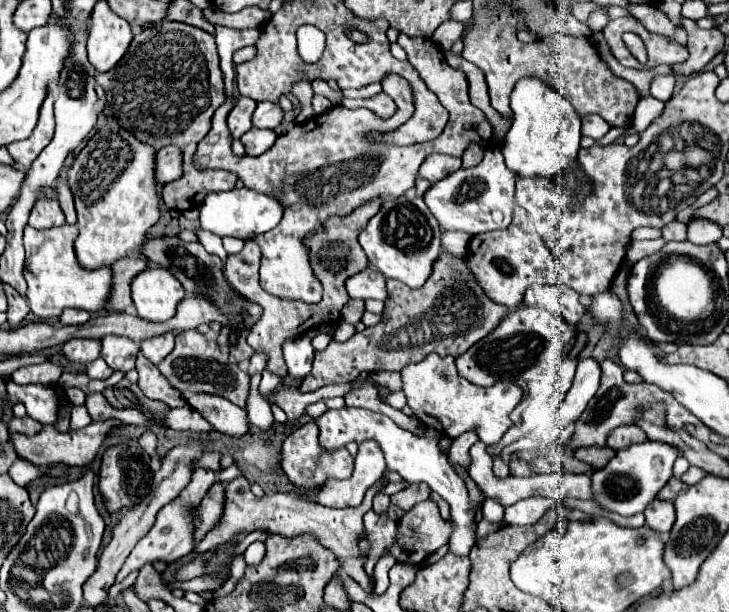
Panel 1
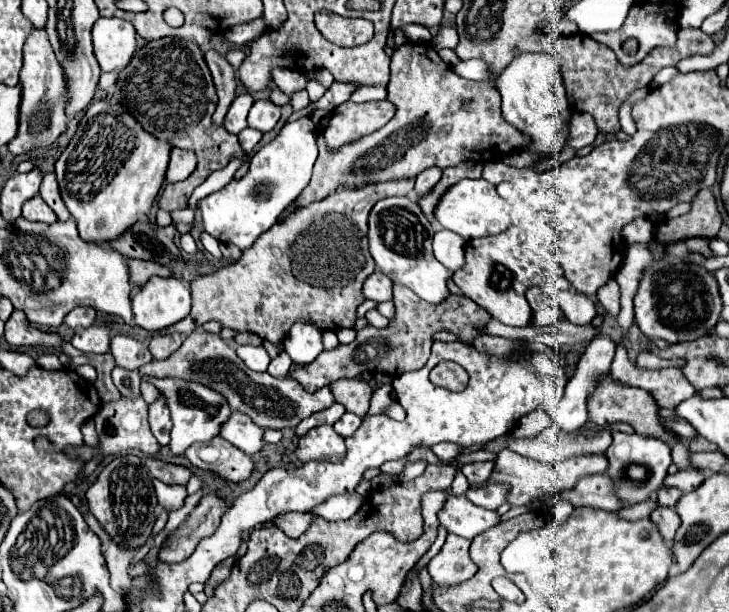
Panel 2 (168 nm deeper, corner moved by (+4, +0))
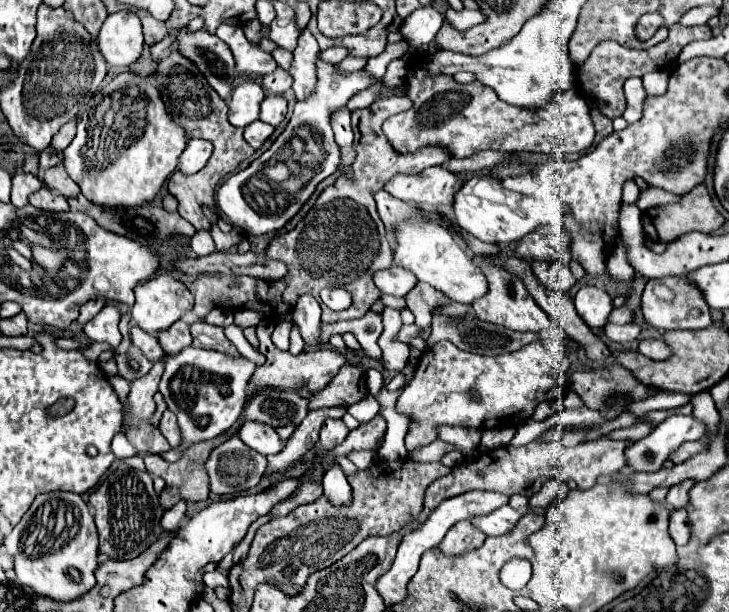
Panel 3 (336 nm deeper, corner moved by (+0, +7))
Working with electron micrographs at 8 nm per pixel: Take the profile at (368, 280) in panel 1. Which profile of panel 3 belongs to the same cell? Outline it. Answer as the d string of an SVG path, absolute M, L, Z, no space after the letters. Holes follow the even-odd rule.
M390 266L390 268L378 270L378 274L374 274L374 284L378 286L378 290L382 294L404 296L404 294L408 294L414 288L416 278L406 268Z

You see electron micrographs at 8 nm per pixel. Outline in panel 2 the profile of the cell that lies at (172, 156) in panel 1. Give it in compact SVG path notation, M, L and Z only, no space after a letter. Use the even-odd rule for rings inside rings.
M172 149L170 155L170 165L166 171L166 181L176 183L176 181L184 181L190 177L190 173L196 169L196 153L194 151L186 151L186 149Z

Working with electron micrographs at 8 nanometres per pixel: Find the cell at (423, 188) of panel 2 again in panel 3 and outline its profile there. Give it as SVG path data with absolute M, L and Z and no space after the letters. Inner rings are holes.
M444 166L426 168L414 176L394 176L386 190L404 202L414 202L428 208L452 208L456 176Z

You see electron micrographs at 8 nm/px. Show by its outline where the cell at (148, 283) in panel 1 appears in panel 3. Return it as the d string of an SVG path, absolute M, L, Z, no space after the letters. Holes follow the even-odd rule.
M154 276L138 284L136 304L132 308L134 322L148 334L156 336L158 330L170 328L186 310L192 310L192 292L172 276Z

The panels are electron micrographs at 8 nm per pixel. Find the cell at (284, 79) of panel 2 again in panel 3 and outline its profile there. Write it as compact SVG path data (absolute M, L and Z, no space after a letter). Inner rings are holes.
M222 24L222 26L218 26L216 36L230 46L230 50L232 50L232 54L236 58L238 72L250 72L250 74L262 74L264 76L264 74L270 74L270 72L274 72L278 68L272 54L260 50L258 46L252 46L246 40L240 26Z

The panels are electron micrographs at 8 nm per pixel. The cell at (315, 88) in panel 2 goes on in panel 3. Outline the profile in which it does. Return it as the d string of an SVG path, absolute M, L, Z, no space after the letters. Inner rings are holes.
M344 58L340 64L336 64L334 68L338 70L338 72L344 72L344 74L348 74L348 72L354 72L354 70L362 70L366 66L366 60L364 58Z

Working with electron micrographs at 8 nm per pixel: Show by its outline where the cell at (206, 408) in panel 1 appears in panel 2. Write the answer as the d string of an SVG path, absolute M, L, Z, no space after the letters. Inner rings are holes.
M232 413L220 435L248 455L256 455L264 447L264 431L258 429L258 425L254 425L254 421L242 413Z

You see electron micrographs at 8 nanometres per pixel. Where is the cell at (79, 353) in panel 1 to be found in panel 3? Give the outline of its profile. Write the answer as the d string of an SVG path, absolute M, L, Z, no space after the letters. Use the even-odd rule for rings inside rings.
M108 304L108 306L104 306L104 310L100 310L96 314L96 318L92 318L88 324L84 324L84 334L92 342L106 342L112 348L118 348L118 344L122 340L120 330L118 330L118 322L120 322L118 308Z

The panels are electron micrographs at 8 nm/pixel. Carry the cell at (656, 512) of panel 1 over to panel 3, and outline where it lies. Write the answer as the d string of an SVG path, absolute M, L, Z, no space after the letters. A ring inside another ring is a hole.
M686 508L670 512L670 536L678 546L688 544L690 524L688 524L688 516L686 516Z

